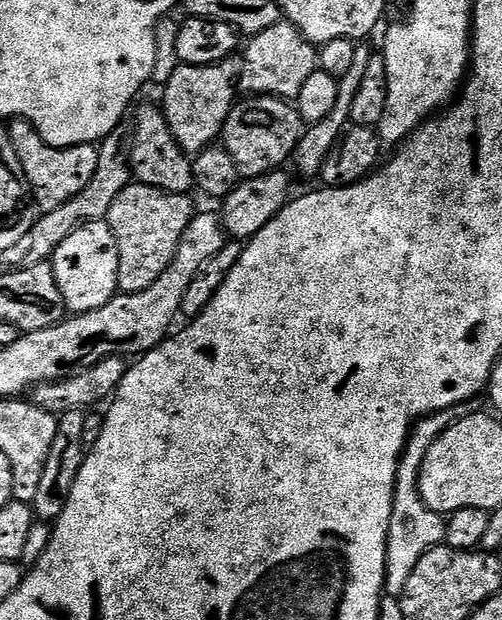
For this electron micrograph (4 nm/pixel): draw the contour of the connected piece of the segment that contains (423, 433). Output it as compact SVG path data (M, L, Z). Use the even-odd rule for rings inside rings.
M469 404L453 405L451 409L445 409L439 413L432 413L428 417L414 423L410 431L410 437L406 441L406 449L398 461L396 471L396 483L394 484L394 502L392 503L392 519L388 531L388 543L386 544L386 584L387 590L401 591L404 583L408 583L408 575L416 563L428 550L443 544L446 539L446 523L443 514L432 511L428 503L420 495L418 480L420 479L420 467L424 463L424 455L436 443L436 439L452 423L456 423L462 417L469 417L472 412Z

